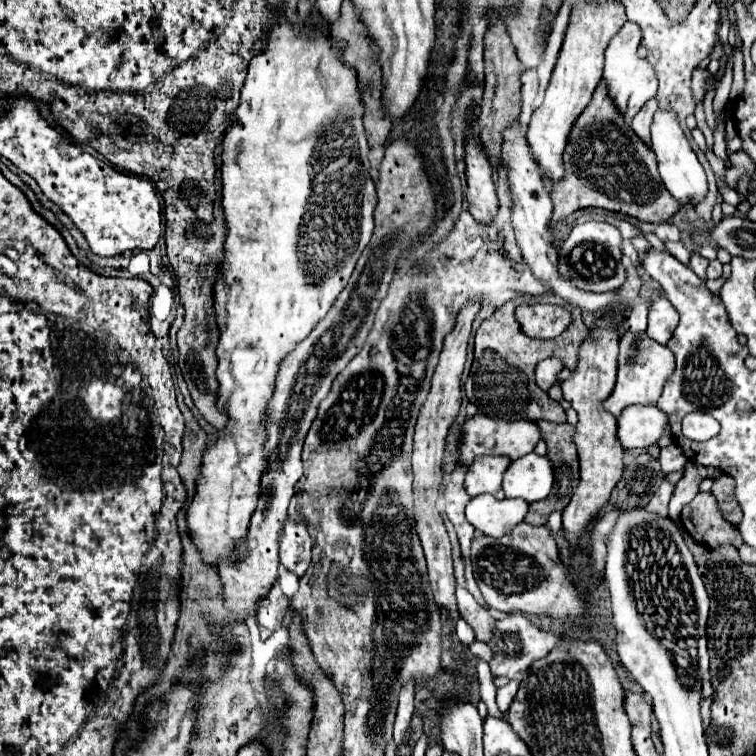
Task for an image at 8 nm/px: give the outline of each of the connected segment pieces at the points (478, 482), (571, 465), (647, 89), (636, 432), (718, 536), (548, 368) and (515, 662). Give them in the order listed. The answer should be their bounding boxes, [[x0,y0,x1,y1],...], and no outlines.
[[463,457,509,499],[525,421,579,525],[603,21,657,119],[617,405,667,451],[681,491,743,549],[535,359,563,391],[487,613,561,679]]

